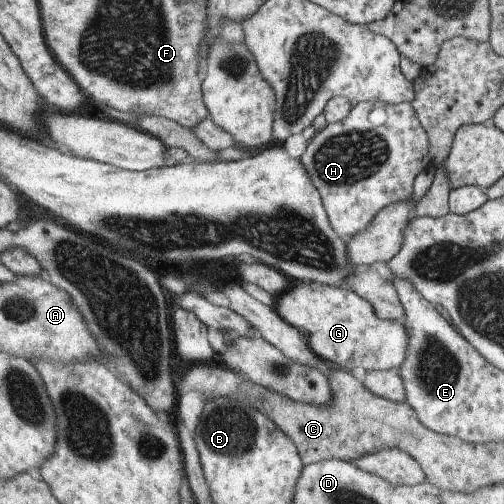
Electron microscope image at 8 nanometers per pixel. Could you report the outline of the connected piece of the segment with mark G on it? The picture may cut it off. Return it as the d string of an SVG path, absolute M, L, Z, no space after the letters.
M293 282L279 298L275 297L275 302L277 308L274 309L278 316L298 328L304 335L311 352L324 362L329 360L337 364L342 371L349 372L353 368L363 368L365 371L395 370L403 360L408 341L404 326L397 321L385 321L379 318L365 299L342 285L333 287L318 282Z

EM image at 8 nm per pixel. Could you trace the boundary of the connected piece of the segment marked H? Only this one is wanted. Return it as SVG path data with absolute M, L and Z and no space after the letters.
M359 101L343 120L327 123L307 141L300 161L312 179L312 185L318 190L330 226L345 241L365 229L373 215L383 207L407 202L413 178L431 165L428 136L408 102Z

